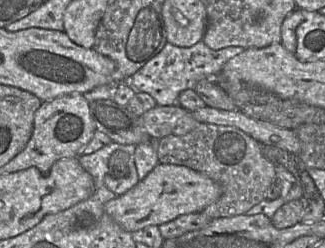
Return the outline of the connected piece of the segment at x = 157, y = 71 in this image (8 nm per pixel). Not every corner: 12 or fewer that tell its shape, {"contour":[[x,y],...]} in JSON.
{"contour":[[167,42],[129,77],[157,105],[214,79],[238,46],[213,50]]}

